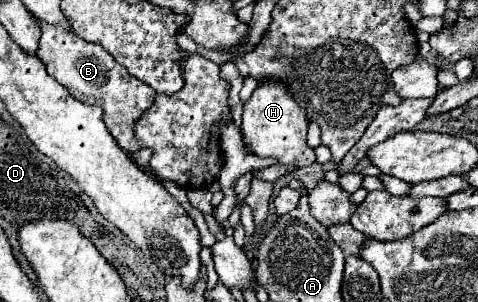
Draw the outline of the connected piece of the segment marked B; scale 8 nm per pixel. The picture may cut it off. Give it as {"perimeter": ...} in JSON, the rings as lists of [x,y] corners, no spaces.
{"perimeter":[[[41,23],[41,31],[43,33],[41,33],[37,57],[41,57],[47,71],[75,99],[89,103],[89,105],[97,105],[103,109],[107,129],[111,131],[111,135],[117,139],[117,143],[125,151],[133,153],[133,151],[141,149],[141,145],[137,145],[137,139],[133,137],[133,121],[145,109],[149,109],[149,105],[153,103],[153,97],[155,97],[153,89],[147,83],[143,83],[141,79],[125,73],[125,67],[119,65],[111,57],[111,53],[101,49],[101,45],[93,45],[93,43],[77,37],[75,33],[69,31],[69,27]]]}

